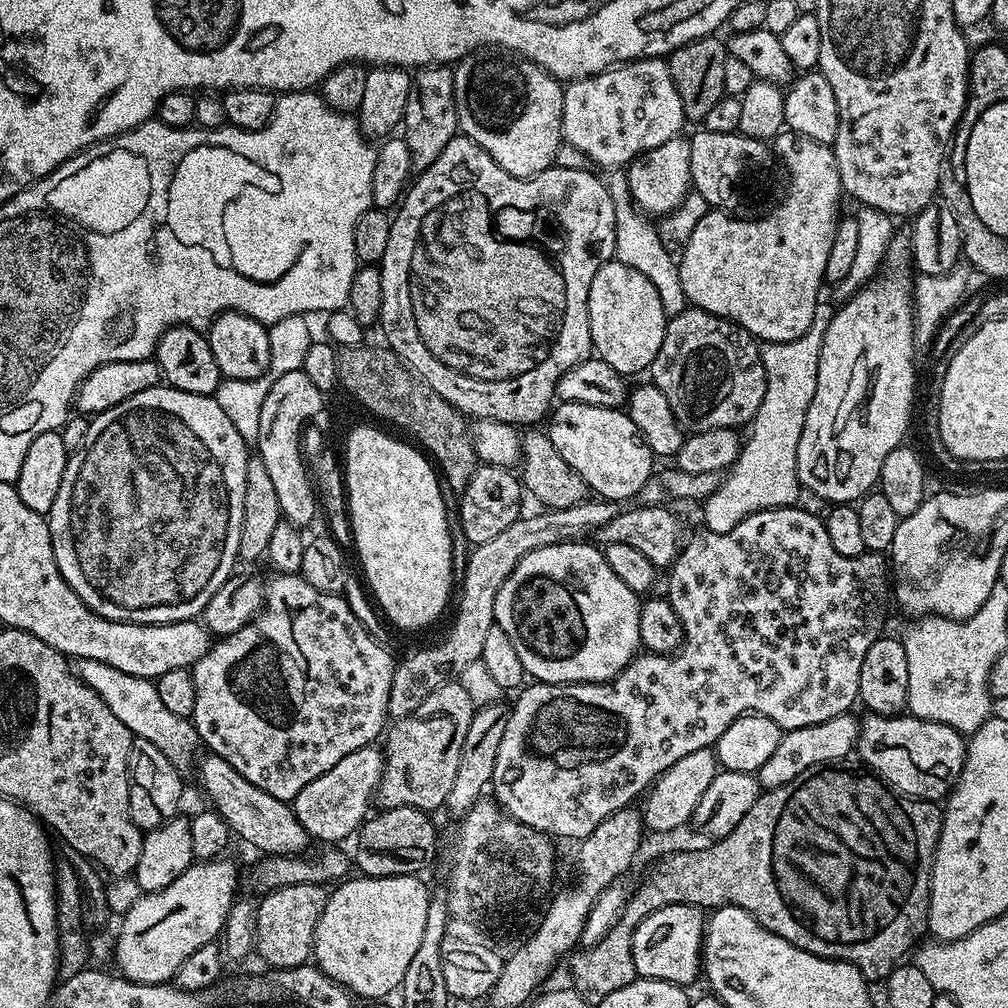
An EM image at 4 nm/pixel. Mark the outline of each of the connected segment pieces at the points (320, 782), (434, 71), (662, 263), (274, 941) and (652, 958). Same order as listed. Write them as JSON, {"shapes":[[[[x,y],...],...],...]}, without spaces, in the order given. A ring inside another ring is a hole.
{"shapes":[[[[369,746],[346,754],[338,766],[330,766],[326,774],[314,778],[310,786],[302,790],[291,801],[294,814],[300,825],[308,831],[313,841],[324,840],[325,845],[336,846],[353,835],[369,815],[368,807],[374,804],[376,787],[384,773],[384,754],[379,747]]],[[[428,65],[413,75],[402,121],[402,138],[410,149],[411,166],[422,173],[438,158],[446,143],[459,133],[456,99],[453,94],[453,71],[447,65]]],[[[616,170],[607,177],[608,193],[614,202],[614,246],[615,259],[626,266],[634,266],[638,274],[646,274],[650,282],[658,290],[658,298],[662,298],[664,313],[670,318],[680,313],[686,307],[682,282],[680,281],[680,266],[675,255],[668,253],[660,232],[655,228],[653,221],[637,208],[630,194],[628,174],[624,170]]],[[[303,884],[302,886],[282,886],[273,892],[263,893],[256,904],[256,943],[255,955],[260,955],[268,963],[269,969],[293,968],[302,966],[312,960],[312,943],[314,930],[318,926],[318,918],[322,918],[322,910],[328,901],[328,892],[319,884]]],[[[671,904],[654,910],[632,935],[632,957],[637,977],[689,986],[702,972],[702,949],[706,931],[703,911],[689,904]]]]}

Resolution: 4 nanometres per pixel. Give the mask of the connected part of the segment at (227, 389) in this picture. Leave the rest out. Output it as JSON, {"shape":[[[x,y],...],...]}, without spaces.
{"shape":[[[291,316],[282,318],[268,328],[270,338],[268,375],[260,376],[257,380],[221,379],[219,386],[216,387],[214,399],[218,402],[218,406],[222,406],[226,418],[230,418],[234,430],[238,430],[238,434],[242,434],[242,438],[246,442],[254,442],[258,438],[258,422],[262,418],[262,402],[266,402],[266,394],[270,390],[273,378],[303,369],[306,350],[310,350],[310,346],[314,342],[312,328],[306,321],[304,316]]]}

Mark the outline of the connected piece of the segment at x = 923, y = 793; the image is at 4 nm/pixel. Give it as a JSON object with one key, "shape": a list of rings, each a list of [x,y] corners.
{"shape":[[[911,714],[899,716],[873,716],[865,715],[860,720],[860,736],[856,739],[855,751],[865,765],[875,772],[881,780],[891,784],[895,791],[905,795],[914,796],[917,800],[930,800],[940,802],[956,784],[957,778],[962,774],[964,765],[964,749],[966,740],[961,733],[950,726],[939,724],[933,720],[920,720]]]}

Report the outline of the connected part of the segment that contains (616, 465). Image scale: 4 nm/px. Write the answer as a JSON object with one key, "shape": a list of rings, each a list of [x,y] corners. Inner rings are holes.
{"shape":[[[561,403],[559,407],[551,413],[546,431],[554,442],[554,450],[558,450],[562,458],[566,458],[566,466],[573,468],[582,478],[582,482],[586,482],[586,486],[597,497],[617,502],[628,502],[624,500],[630,499],[631,496],[632,499],[639,497],[642,486],[652,477],[654,457],[650,446],[642,438],[638,426],[634,426],[634,422],[628,417],[627,411],[585,404]]]}

